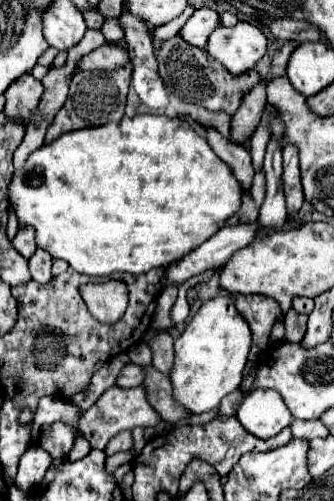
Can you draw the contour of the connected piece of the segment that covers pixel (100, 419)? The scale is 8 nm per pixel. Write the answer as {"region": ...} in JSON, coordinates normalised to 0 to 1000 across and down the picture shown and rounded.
{"region":[[[329,772],[305,784],[305,792],[246,828],[234,856],[240,864],[263,876],[275,896],[317,896],[323,880],[365,856],[395,860],[401,852],[461,852],[473,848],[485,836],[479,828],[443,808],[437,800],[437,784],[425,772],[401,772],[401,776],[371,776],[371,772]]]}

